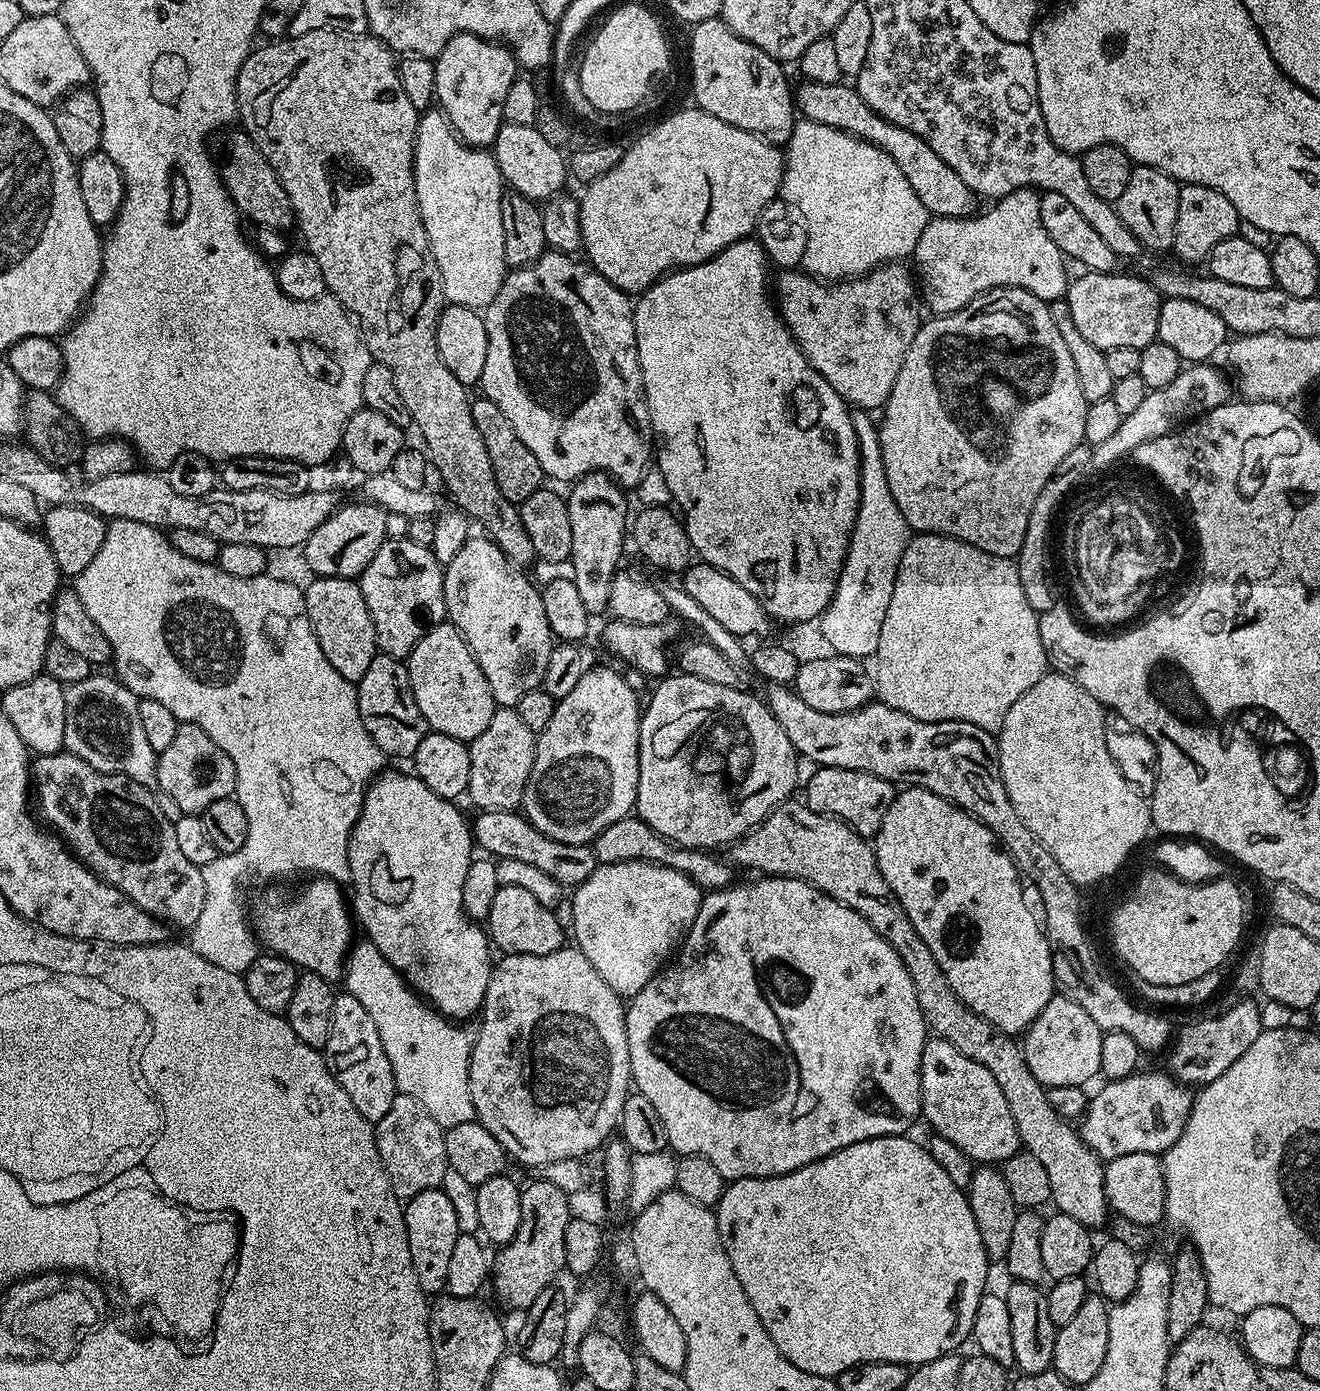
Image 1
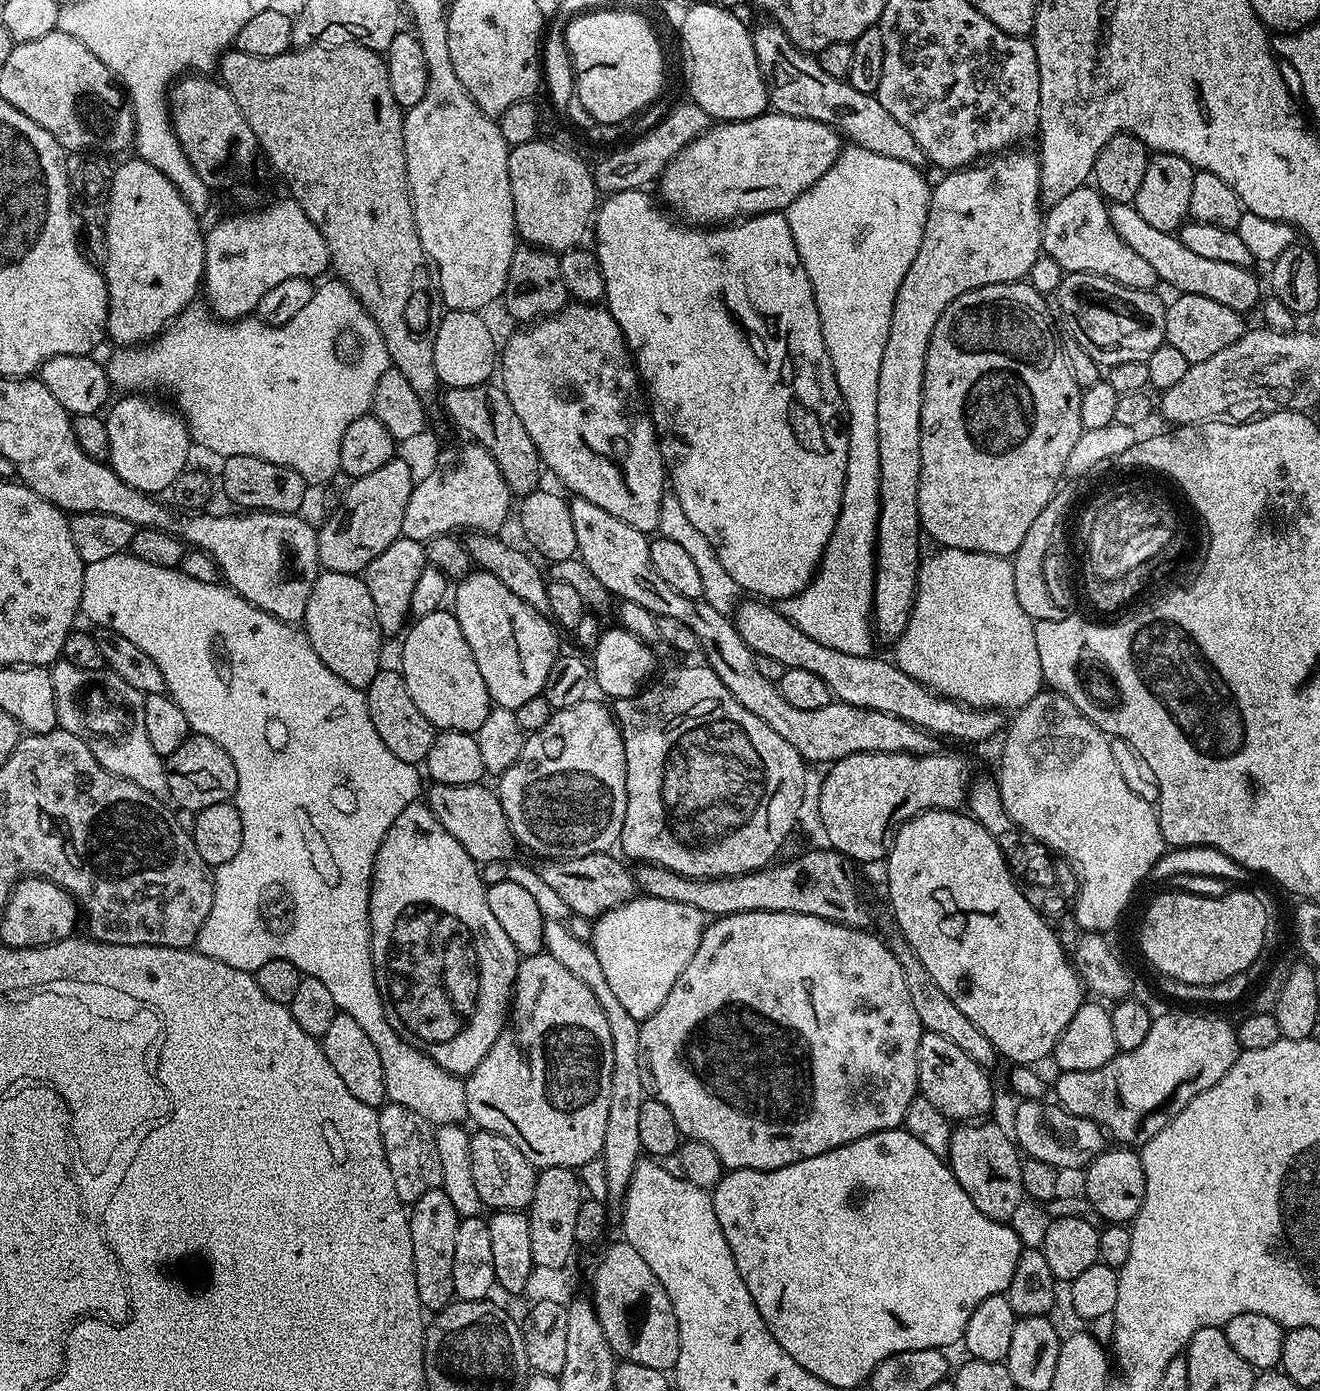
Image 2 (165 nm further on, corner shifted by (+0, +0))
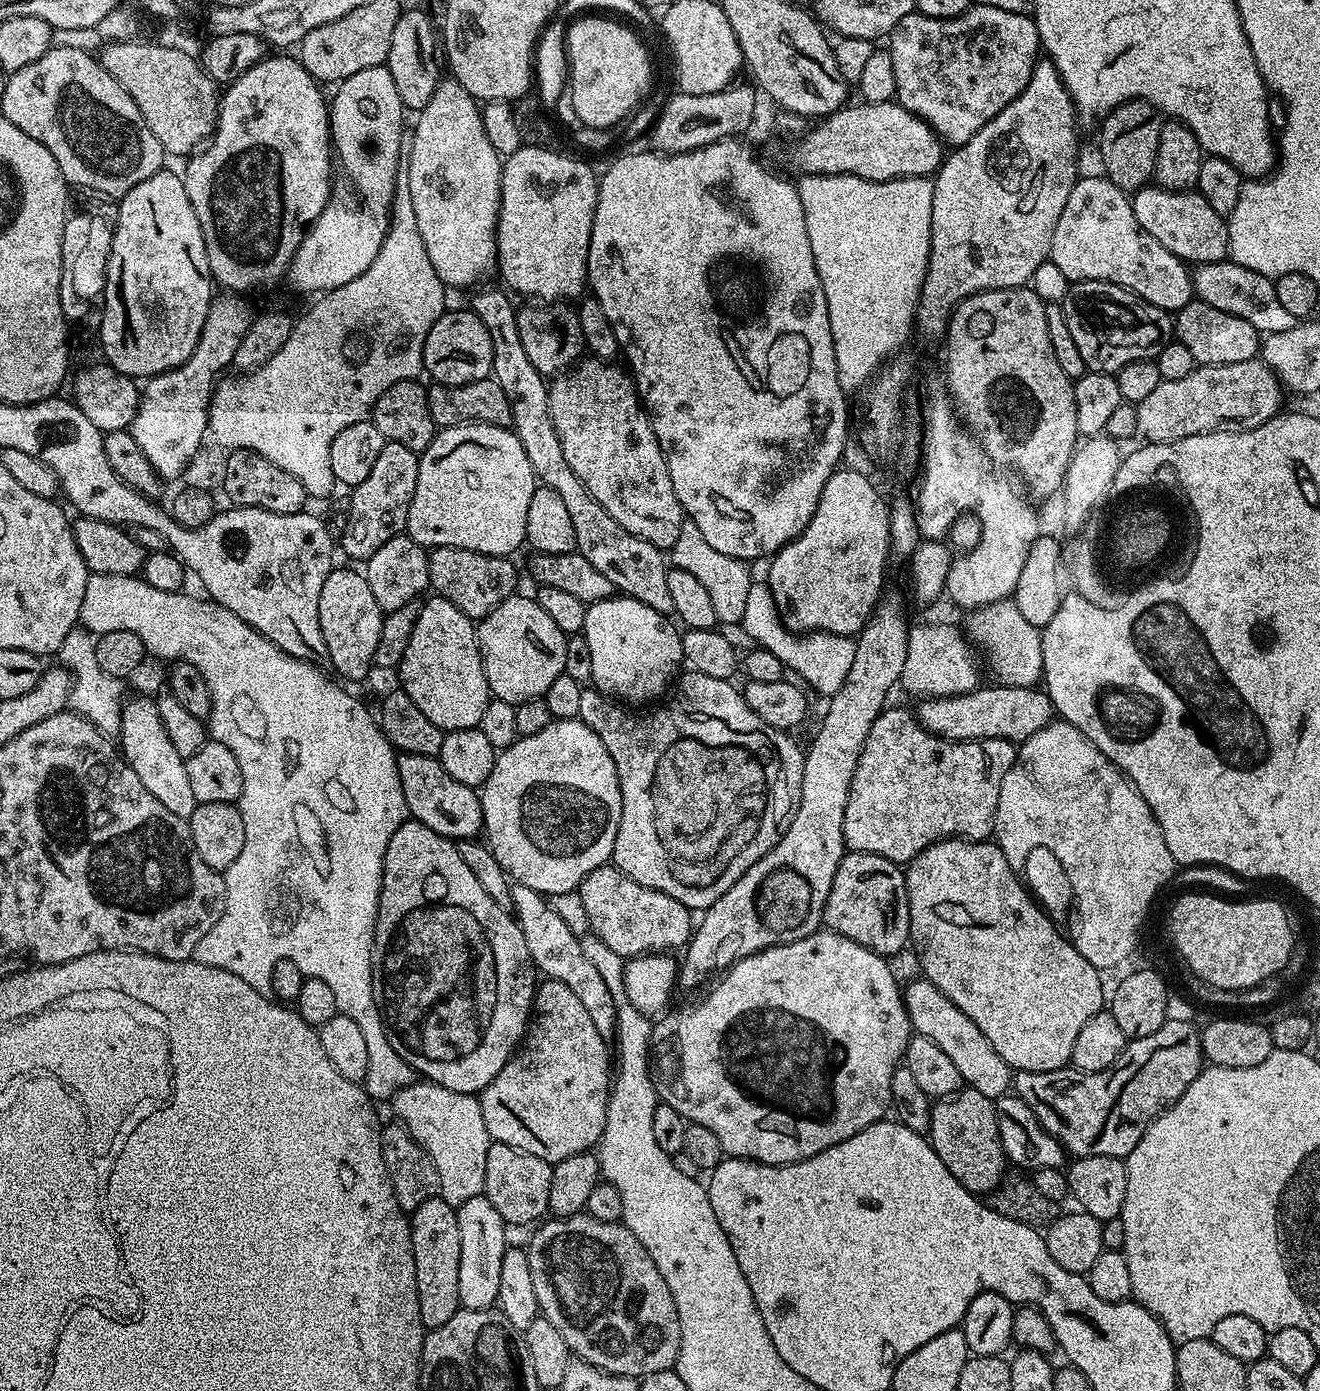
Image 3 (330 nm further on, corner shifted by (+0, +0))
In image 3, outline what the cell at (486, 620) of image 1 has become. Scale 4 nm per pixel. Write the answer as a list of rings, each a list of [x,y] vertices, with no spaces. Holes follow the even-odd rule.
[[[514,594],[502,601],[490,614],[479,621],[476,629],[476,641],[480,643],[480,657],[486,674],[489,693],[495,699],[511,704],[521,704],[527,700],[539,700],[550,690],[554,678],[565,675],[566,646],[569,637],[554,621],[546,615],[546,610],[538,606],[538,602],[531,595],[520,596]]]

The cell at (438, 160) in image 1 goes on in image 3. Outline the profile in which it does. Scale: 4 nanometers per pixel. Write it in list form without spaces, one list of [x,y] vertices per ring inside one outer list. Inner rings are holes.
[[[444,78],[444,79],[441,79],[441,81],[440,81],[440,84],[439,84],[439,86],[438,86],[438,87],[437,87],[437,88],[436,88],[436,89],[435,89],[435,90],[434,90],[434,95],[433,95],[433,96],[431,96],[431,97],[430,97],[430,102],[426,102],[426,106],[425,106],[425,107],[424,107],[424,108],[422,108],[422,109],[419,109],[419,112],[418,112],[418,115],[417,115],[417,116],[420,116],[420,117],[418,117],[418,118],[417,118],[417,120],[416,120],[416,129],[414,129],[414,130],[413,130],[413,132],[412,132],[412,129],[411,129],[411,132],[410,132],[410,147],[409,147],[409,148],[408,148],[408,149],[407,149],[407,152],[406,152],[406,171],[407,171],[407,174],[408,174],[408,181],[409,181],[409,182],[410,182],[410,198],[414,198],[414,218],[418,218],[418,230],[419,230],[419,231],[421,231],[421,233],[422,233],[422,242],[426,242],[426,254],[430,254],[430,266],[434,266],[434,270],[435,270],[435,271],[436,271],[436,273],[437,273],[437,274],[438,274],[438,278],[439,278],[439,279],[440,279],[440,280],[441,280],[441,281],[442,281],[442,283],[443,283],[443,284],[445,284],[445,285],[446,285],[446,286],[447,286],[447,287],[448,287],[448,288],[449,288],[449,289],[452,289],[452,288],[468,288],[468,287],[470,287],[470,286],[471,286],[471,284],[476,284],[476,283],[477,283],[477,284],[476,284],[476,285],[479,285],[479,284],[480,284],[480,283],[481,283],[481,282],[484,282],[484,281],[480,281],[480,282],[479,282],[479,280],[484,280],[484,279],[486,279],[486,278],[487,278],[487,276],[488,276],[488,275],[490,275],[490,274],[491,274],[491,272],[492,272],[492,275],[493,275],[493,272],[494,272],[494,269],[495,269],[495,268],[496,268],[496,267],[497,267],[497,263],[496,263],[496,222],[497,222],[497,220],[499,220],[499,218],[500,218],[500,169],[501,169],[501,167],[502,167],[502,158],[501,158],[501,157],[500,157],[500,155],[498,155],[498,153],[496,153],[496,151],[495,151],[495,150],[494,150],[494,146],[490,146],[490,138],[486,138],[486,130],[485,130],[485,129],[484,129],[484,127],[483,127],[483,126],[482,126],[482,114],[481,114],[481,113],[480,113],[480,110],[481,110],[481,105],[480,105],[480,104],[479,104],[479,103],[478,103],[478,101],[476,101],[476,99],[475,99],[475,98],[474,98],[474,97],[472,97],[472,95],[471,95],[471,94],[469,94],[469,92],[468,92],[468,91],[467,91],[467,90],[465,90],[465,89],[464,89],[464,88],[463,88],[463,86],[461,86],[461,84],[460,84],[460,83],[459,83],[459,82],[457,82],[457,81],[456,81],[456,80],[453,80],[453,79],[451,79],[451,78]]]

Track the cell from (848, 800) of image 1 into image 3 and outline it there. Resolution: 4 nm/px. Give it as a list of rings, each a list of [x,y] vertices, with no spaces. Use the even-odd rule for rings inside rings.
[[[893,706],[885,707],[881,712],[879,718],[874,722],[874,726],[870,726],[870,734],[866,734],[866,742],[862,746],[862,754],[858,758],[858,766],[854,770],[854,778],[850,782],[850,794],[846,798],[846,818],[844,819],[844,847],[850,852],[865,852],[866,854],[878,854],[882,858],[886,858],[890,862],[901,866],[907,866],[911,860],[918,854],[922,854],[922,850],[926,850],[932,844],[936,844],[940,840],[951,840],[953,838],[963,838],[966,840],[979,840],[981,842],[987,841],[989,837],[993,835],[992,827],[994,826],[994,818],[996,817],[996,811],[998,810],[998,794],[1002,790],[1002,778],[1006,778],[1008,771],[1012,769],[1012,763],[1016,761],[1017,745],[1011,740],[986,740],[981,743],[979,740],[948,740],[945,736],[936,736],[932,732],[926,731],[926,729],[920,725],[919,720],[911,711],[908,712],[904,708],[892,708]]]

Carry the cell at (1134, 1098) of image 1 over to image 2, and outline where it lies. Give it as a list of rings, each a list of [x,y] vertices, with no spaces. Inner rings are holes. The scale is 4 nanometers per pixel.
[[[1020,1100],[1017,1105],[1010,1132],[1027,1159],[1050,1162],[1050,1166],[1061,1170],[1083,1170],[1088,1167],[1090,1161],[1098,1158],[1098,1154],[1106,1151],[1106,1133],[1090,1118],[1075,1116],[1059,1104],[1044,1100]]]

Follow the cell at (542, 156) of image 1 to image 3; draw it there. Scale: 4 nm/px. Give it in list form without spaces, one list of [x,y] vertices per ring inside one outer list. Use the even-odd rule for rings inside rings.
[[[521,146],[503,161],[500,169],[500,218],[496,222],[496,263],[498,276],[500,272],[505,280],[503,283],[513,293],[538,296],[542,302],[572,302],[572,299],[575,301],[585,295],[588,284],[588,251],[596,213],[598,176],[592,173],[590,165],[552,151],[551,147]]]

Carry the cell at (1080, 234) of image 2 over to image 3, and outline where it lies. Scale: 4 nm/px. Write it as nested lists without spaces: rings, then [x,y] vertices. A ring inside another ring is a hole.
[[[1081,175],[1076,185],[1070,190],[1070,198],[1066,198],[1066,206],[1062,206],[1062,214],[1058,214],[1058,226],[1054,226],[1054,238],[1050,262],[1066,274],[1069,282],[1077,280],[1105,280],[1111,284],[1122,286],[1146,302],[1158,306],[1163,312],[1175,314],[1194,299],[1192,290],[1192,273],[1189,265],[1170,254],[1158,238],[1150,238],[1142,226],[1138,226],[1138,218],[1134,218],[1132,201],[1129,193],[1123,192],[1107,176]]]

